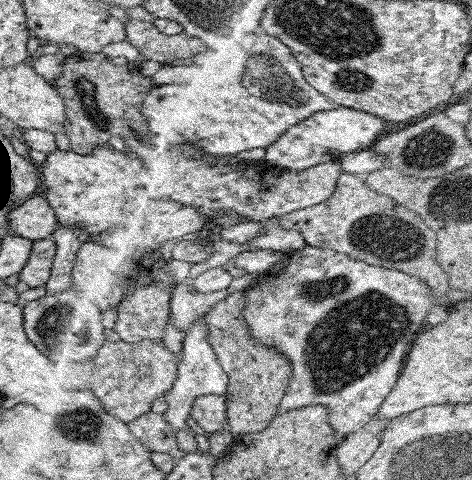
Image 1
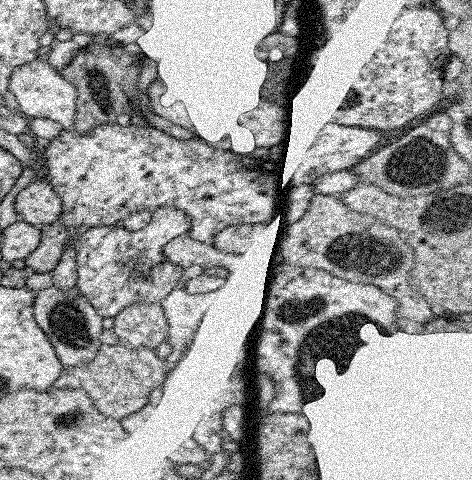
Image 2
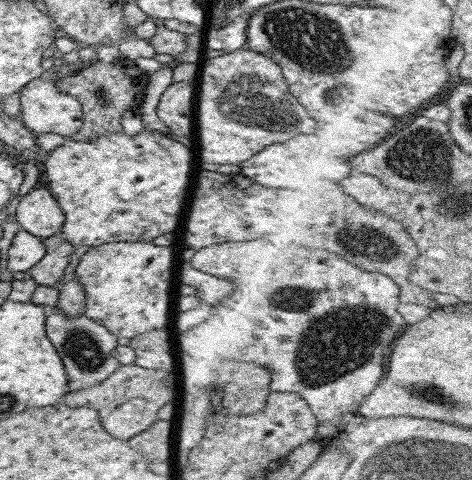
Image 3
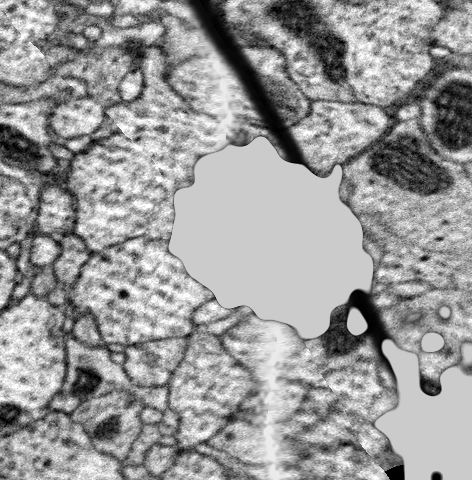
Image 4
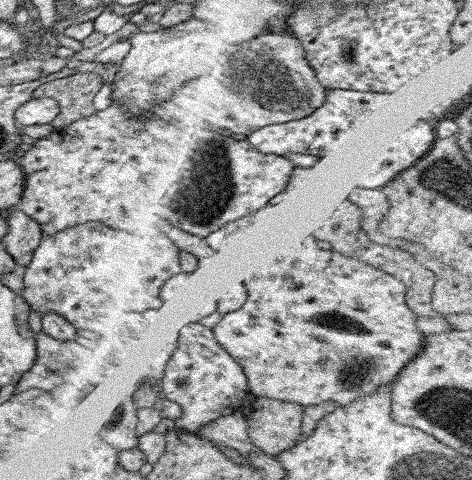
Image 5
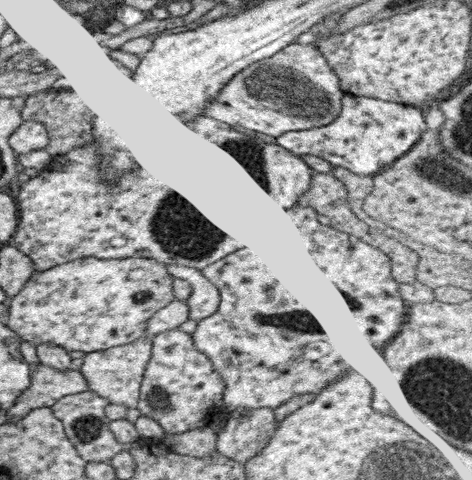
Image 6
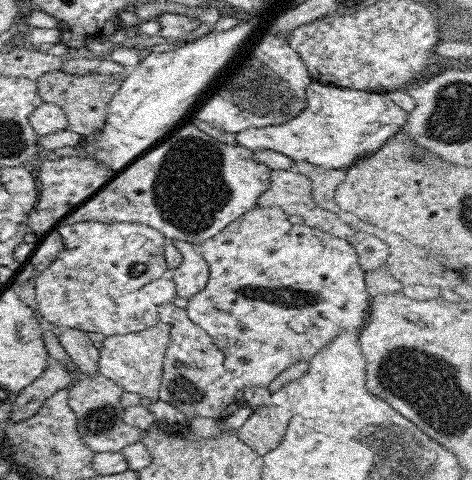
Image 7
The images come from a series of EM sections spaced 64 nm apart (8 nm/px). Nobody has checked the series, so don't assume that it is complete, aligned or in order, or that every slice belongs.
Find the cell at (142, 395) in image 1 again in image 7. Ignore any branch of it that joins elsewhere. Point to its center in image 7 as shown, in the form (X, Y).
(96, 402)

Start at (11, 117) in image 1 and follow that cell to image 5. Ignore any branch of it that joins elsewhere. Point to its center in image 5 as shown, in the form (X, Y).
(36, 111)

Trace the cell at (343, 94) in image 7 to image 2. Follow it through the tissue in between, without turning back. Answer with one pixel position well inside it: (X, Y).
(331, 149)

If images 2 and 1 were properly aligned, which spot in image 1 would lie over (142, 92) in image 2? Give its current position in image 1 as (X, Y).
(135, 109)

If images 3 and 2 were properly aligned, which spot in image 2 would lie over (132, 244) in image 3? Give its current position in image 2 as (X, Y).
(115, 228)

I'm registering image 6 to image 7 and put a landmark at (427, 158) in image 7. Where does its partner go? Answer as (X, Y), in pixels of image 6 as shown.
(449, 171)

